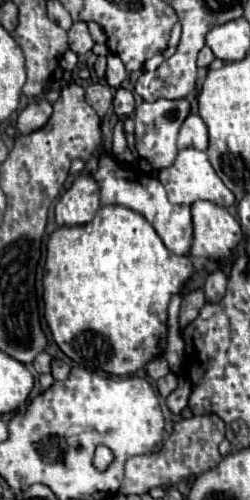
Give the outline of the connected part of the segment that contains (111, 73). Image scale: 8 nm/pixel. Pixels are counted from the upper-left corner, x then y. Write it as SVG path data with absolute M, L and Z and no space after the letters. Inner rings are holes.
M109 53L107 55L107 75L105 75L105 81L109 83L109 87L117 89L117 87L121 87L125 77L127 77L127 71L125 71L123 61L117 55Z

